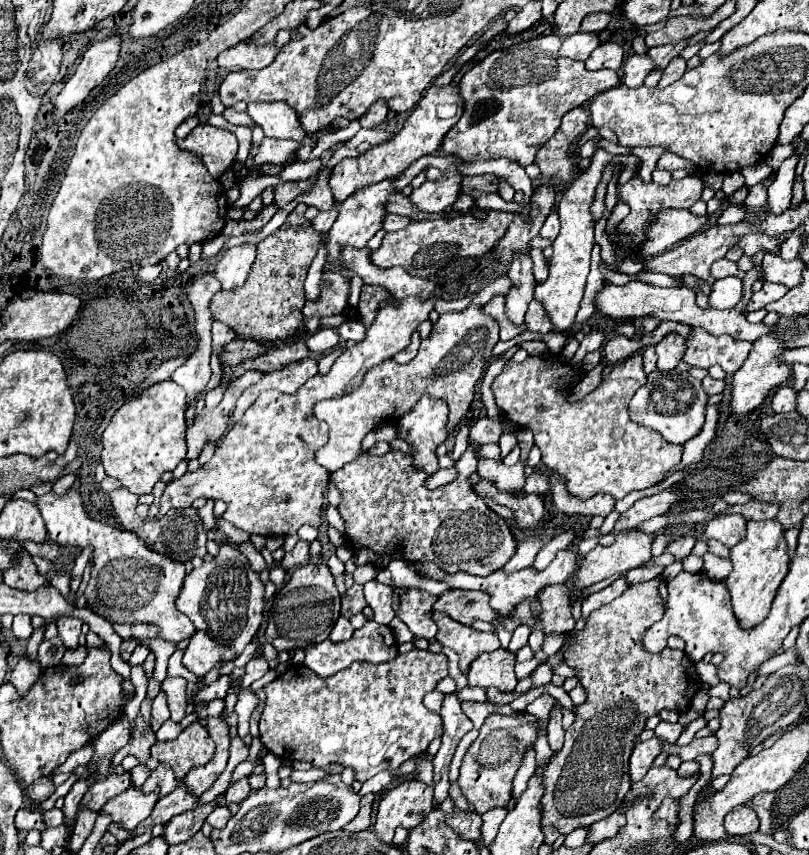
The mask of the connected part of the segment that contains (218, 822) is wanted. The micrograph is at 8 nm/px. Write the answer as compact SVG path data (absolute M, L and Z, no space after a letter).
M217 806L209 816L207 816L207 822L213 826L213 828L225 828L227 820L231 818L231 810L225 808L225 806Z

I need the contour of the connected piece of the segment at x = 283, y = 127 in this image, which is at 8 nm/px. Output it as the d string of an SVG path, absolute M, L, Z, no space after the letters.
M249 102L247 114L251 116L253 124L263 128L265 136L291 138L297 142L305 138L295 110L285 102Z

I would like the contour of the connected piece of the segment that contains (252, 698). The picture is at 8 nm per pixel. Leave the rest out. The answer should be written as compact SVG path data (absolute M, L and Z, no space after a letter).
M241 688L237 694L237 704L235 704L235 714L239 716L239 736L247 736L249 734L249 716L251 712L257 708L259 698L255 692L251 692L249 688Z

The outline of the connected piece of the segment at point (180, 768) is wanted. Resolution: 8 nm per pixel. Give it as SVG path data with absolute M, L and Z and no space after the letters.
M199 722L187 726L175 740L155 742L151 746L151 756L169 764L179 780L183 780L191 768L207 764L213 758L213 752L215 744L209 738L207 728Z

